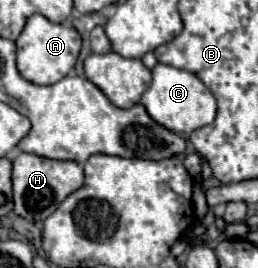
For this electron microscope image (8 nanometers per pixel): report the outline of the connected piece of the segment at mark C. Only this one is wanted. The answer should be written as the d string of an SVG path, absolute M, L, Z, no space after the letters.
M157 64L153 70L153 82L145 90L141 104L145 106L147 114L167 130L173 130L175 134L189 136L197 128L203 128L215 120L217 114L217 102L209 88L191 72L179 70L167 64Z

